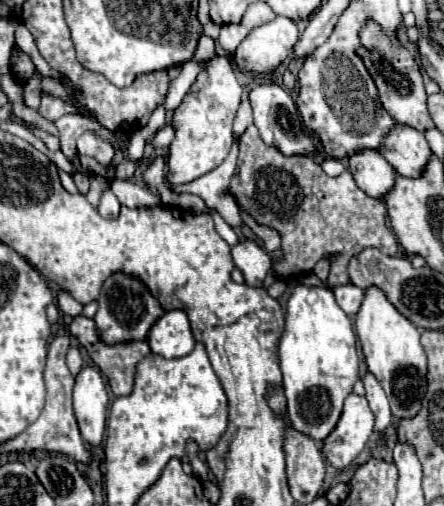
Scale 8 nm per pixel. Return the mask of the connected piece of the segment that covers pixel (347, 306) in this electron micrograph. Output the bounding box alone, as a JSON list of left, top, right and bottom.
[333,283,365,317]

